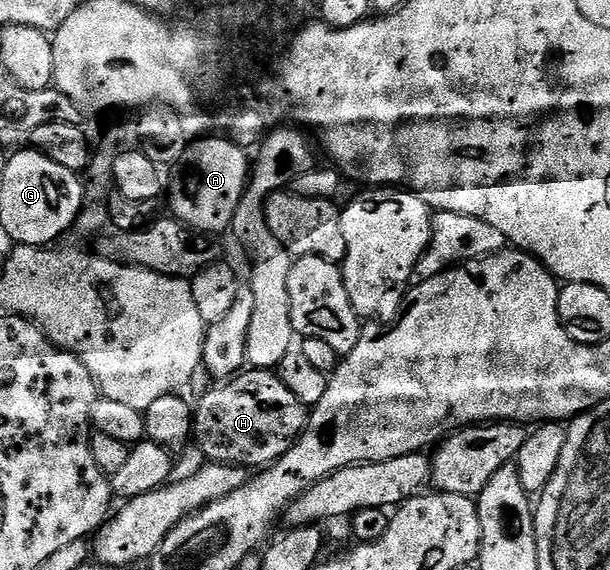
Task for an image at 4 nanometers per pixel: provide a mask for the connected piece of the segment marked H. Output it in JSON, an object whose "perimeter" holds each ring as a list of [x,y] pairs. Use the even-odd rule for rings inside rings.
{"perimeter":[[[246,370],[227,379],[219,388],[206,392],[192,412],[192,436],[207,461],[261,470],[281,458],[302,435],[308,419],[308,408],[284,386],[278,375],[270,370]]]}

